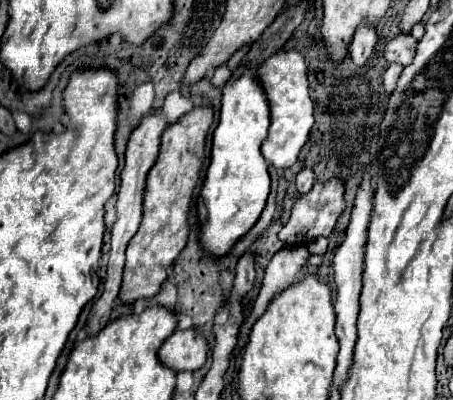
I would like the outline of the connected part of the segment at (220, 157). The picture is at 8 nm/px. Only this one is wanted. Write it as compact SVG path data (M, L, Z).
M240 65L232 79L222 87L224 105L220 107L220 123L214 131L210 165L198 197L200 247L210 257L224 257L254 227L266 207L270 193L268 163L260 153L260 145L268 135L270 107L256 79L256 69Z

